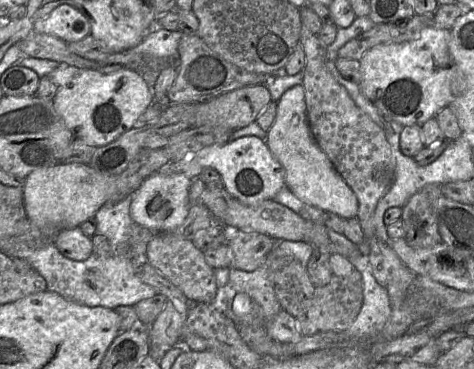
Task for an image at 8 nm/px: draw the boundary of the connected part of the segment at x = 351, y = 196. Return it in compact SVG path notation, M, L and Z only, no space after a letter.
M302 85L292 86L277 101L276 116L266 131L265 142L284 168L285 185L297 198L324 211L336 213L344 219L356 217L358 200L355 193L334 169L312 135Z

